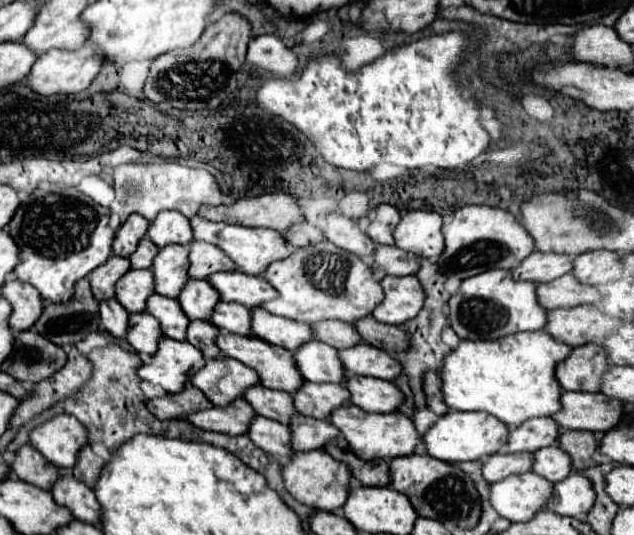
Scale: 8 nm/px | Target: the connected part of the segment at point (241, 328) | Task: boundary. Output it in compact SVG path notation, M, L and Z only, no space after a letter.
M219 301L211 313L211 323L227 333L249 335L251 333L251 311L241 303Z

